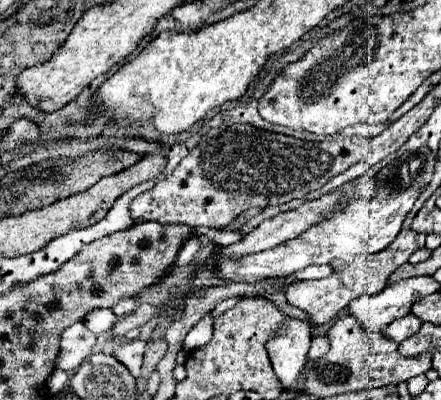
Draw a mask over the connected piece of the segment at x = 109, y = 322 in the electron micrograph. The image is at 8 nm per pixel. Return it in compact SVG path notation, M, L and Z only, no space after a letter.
M97 308L97 310L91 310L87 316L85 316L85 326L95 332L97 336L105 336L113 324L115 324L115 314L109 310L109 308Z

